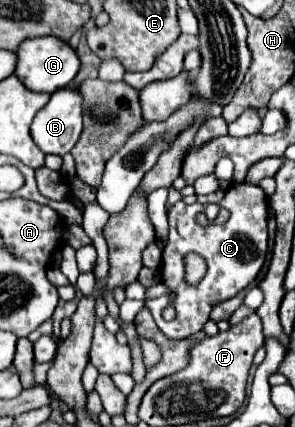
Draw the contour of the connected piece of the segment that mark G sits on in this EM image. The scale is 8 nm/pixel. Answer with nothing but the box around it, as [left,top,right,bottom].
[16,37,80,93]

